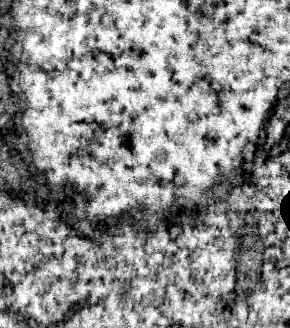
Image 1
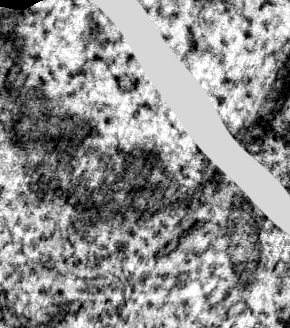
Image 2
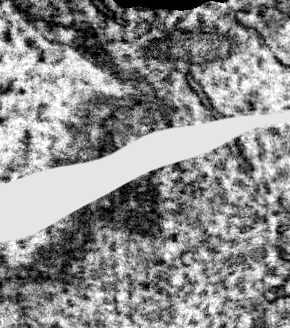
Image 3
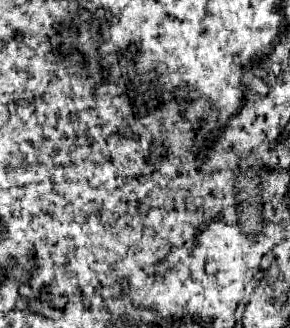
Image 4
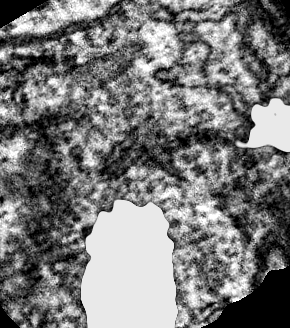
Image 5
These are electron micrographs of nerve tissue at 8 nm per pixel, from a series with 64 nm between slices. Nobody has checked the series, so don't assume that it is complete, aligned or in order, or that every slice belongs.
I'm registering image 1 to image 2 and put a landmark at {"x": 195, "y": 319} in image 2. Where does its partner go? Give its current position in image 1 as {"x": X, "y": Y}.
{"x": 208, "y": 308}

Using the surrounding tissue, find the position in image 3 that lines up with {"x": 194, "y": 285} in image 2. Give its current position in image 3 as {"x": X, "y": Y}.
{"x": 253, "y": 97}

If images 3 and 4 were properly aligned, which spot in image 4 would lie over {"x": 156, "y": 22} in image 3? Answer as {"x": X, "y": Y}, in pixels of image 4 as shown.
{"x": 277, "y": 177}

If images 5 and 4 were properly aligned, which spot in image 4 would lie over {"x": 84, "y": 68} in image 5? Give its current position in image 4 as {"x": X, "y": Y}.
{"x": 259, "y": 160}

